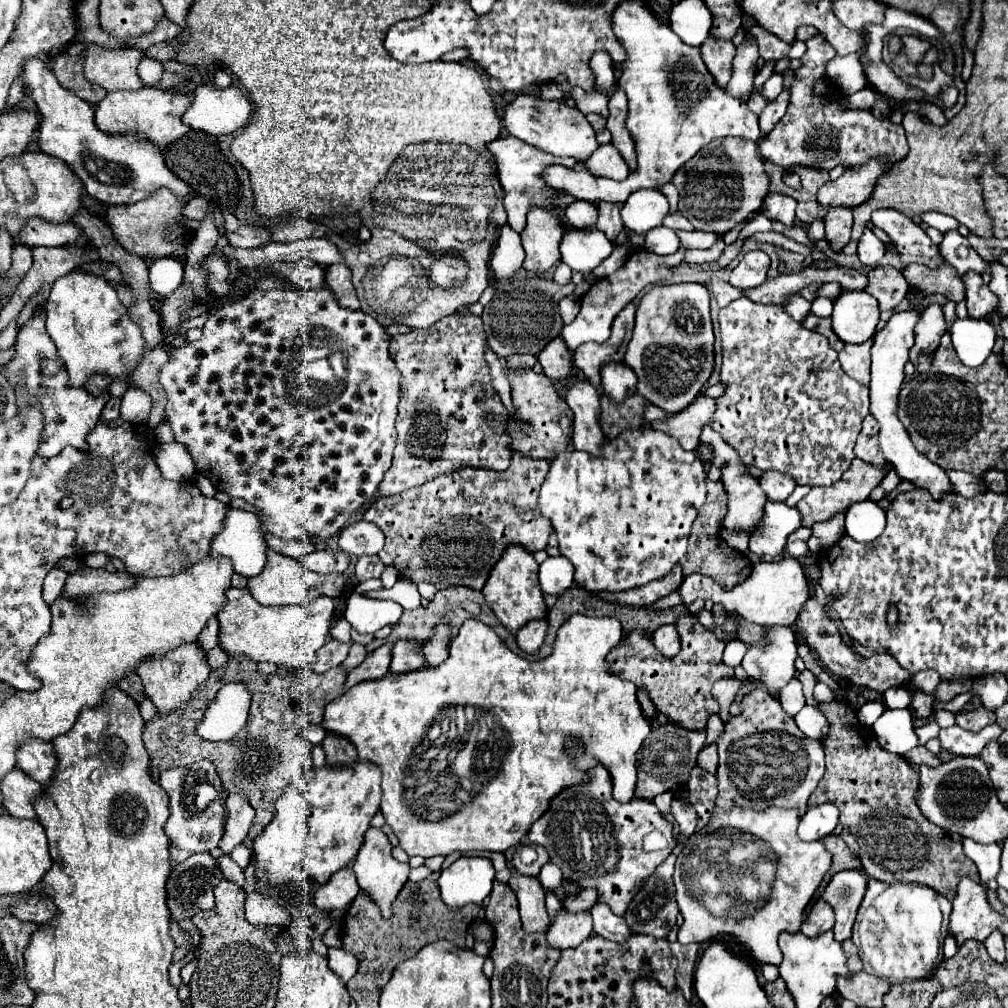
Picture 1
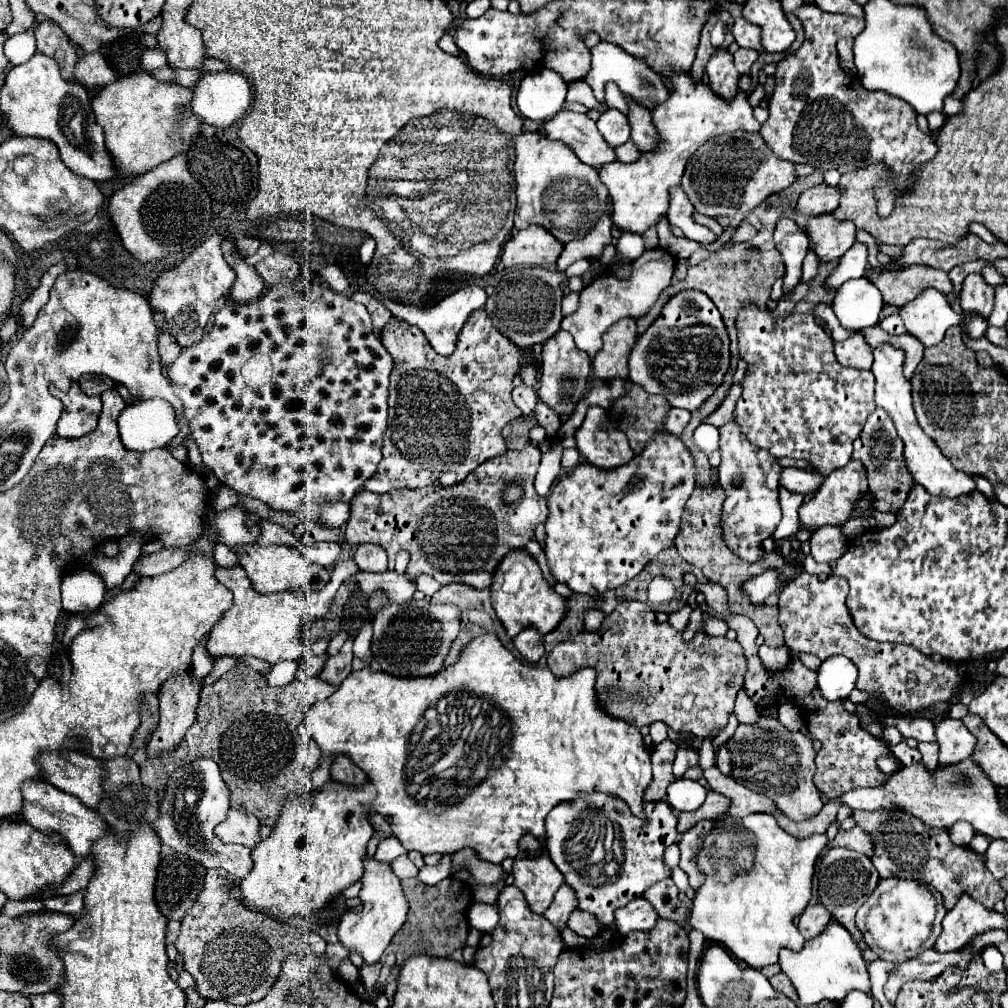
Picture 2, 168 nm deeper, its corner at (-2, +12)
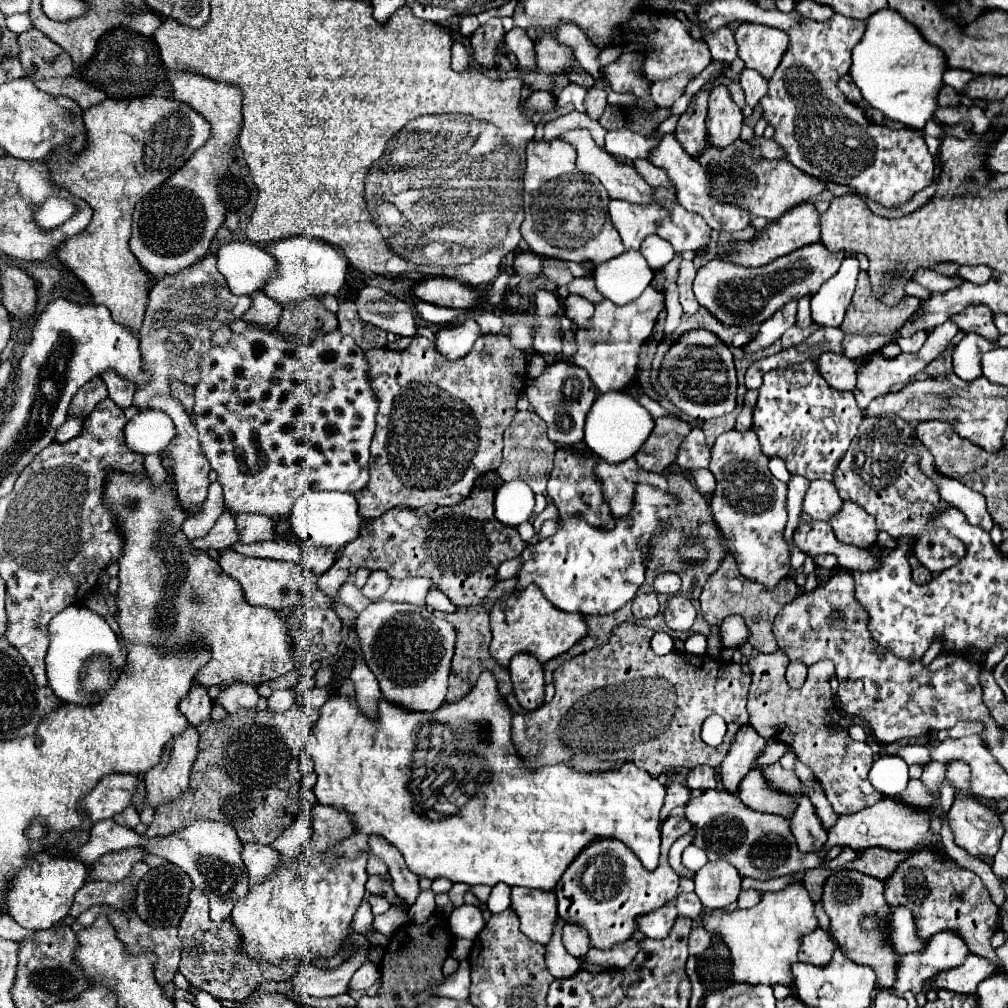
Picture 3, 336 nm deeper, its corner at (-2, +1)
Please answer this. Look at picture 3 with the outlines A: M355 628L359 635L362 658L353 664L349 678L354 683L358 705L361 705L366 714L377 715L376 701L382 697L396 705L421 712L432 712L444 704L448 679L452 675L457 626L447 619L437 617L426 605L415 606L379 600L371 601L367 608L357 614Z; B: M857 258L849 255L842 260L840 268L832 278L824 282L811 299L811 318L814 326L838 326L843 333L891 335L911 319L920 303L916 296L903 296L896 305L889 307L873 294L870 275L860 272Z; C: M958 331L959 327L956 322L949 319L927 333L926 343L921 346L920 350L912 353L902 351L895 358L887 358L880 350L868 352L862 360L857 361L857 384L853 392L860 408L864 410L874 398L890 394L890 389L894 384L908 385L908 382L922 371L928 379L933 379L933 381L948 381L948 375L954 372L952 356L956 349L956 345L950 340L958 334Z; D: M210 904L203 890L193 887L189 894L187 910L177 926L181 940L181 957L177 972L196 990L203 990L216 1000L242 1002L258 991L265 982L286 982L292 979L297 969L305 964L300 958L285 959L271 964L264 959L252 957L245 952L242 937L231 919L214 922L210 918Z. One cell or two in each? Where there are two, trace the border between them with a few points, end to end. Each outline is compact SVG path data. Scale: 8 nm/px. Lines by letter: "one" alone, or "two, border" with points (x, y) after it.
A: two, border (362, 657), (377, 680), (379, 690), (383, 696)
B: two, border (859, 271), (853, 295), (839, 326)
C: two, border (949, 341), (937, 356), (922, 370)
D: one

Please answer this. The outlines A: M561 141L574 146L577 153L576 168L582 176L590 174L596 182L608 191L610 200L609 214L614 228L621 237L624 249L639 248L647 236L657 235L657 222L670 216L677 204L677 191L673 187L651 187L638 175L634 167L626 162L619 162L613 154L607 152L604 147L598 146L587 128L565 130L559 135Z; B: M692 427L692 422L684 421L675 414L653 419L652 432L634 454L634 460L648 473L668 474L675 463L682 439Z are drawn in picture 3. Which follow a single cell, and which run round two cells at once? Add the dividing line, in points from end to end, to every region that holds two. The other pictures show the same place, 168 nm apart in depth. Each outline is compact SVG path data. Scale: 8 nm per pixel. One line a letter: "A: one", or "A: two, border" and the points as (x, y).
A: two, border (653, 187), (653, 199), (647, 203), (635, 203), (620, 198), (611, 199)
B: one

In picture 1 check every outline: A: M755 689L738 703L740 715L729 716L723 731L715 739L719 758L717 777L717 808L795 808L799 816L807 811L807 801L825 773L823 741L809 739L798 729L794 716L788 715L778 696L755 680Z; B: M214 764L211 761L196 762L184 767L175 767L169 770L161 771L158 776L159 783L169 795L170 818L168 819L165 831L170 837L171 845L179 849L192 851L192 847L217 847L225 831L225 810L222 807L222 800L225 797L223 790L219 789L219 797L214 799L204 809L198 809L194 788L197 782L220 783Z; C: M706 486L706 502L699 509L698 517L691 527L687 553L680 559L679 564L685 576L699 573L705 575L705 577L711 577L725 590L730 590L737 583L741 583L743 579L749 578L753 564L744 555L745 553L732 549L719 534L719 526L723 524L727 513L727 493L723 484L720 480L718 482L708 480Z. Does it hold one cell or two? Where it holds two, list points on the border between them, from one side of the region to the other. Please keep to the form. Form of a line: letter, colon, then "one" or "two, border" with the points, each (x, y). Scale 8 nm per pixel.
A: one
B: one
C: one

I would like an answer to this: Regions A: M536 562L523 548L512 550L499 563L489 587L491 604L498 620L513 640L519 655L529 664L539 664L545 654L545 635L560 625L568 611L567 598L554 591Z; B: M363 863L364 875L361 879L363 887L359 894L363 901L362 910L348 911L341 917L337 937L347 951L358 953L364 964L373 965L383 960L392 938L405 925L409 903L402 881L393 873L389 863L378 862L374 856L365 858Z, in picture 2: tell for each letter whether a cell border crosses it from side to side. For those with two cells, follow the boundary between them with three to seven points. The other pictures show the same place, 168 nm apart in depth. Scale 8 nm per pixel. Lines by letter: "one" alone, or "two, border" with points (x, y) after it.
A: two, border (544, 636), (533, 626), (529, 626), (520, 631), (513, 639)
B: one

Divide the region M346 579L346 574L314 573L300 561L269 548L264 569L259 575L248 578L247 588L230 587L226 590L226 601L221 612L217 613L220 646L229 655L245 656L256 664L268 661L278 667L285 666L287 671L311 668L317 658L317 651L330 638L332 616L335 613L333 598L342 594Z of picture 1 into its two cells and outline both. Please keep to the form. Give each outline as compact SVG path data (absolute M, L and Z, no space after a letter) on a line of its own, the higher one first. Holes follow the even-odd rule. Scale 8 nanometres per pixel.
M275 549L267 550L267 561L259 575L248 578L248 590L260 605L277 607L285 605L306 605L320 595L336 598L346 586L346 574L318 574L310 571L296 559L277 553Z
M230 587L225 595L226 601L223 603L221 612L217 613L217 618L220 627L219 644L229 655L245 656L256 664L268 661L278 667L285 666L287 671L297 671L311 668L317 658L317 651L330 638L332 616L335 613L335 602L330 596L320 595L306 605L264 607L254 599L248 588Z

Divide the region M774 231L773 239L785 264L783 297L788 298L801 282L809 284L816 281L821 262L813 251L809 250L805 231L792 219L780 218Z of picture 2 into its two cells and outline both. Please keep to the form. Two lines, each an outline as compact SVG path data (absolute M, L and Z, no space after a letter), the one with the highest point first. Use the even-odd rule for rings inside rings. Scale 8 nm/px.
M780 218L774 231L773 239L785 264L783 297L788 298L801 283L804 258L809 251L809 240L805 231L790 218Z
M809 250L806 258L804 258L801 282L809 284L813 280L816 281L819 272L819 265L821 265L821 262L819 262L813 251Z

